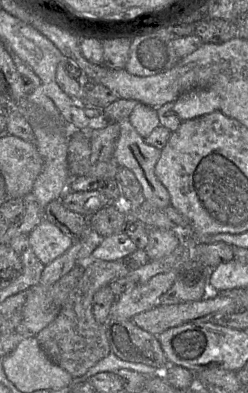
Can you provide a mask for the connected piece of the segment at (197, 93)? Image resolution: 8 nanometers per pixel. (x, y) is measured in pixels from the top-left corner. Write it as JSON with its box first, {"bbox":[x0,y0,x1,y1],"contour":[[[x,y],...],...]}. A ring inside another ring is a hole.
{"bbox":[174,89,220,122],"contour":[[[192,89],[174,101],[174,110],[182,122],[220,110],[220,106],[219,95],[210,89]]]}

